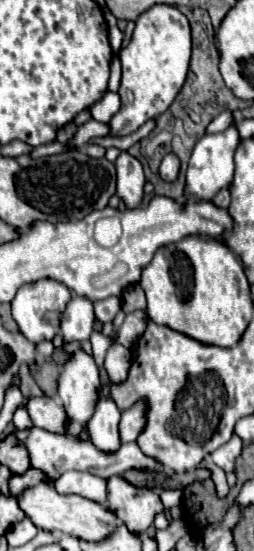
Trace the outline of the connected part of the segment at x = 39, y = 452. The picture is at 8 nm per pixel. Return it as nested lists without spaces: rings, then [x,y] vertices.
[[[34,426],[32,432],[30,432],[30,436],[26,438],[26,444],[28,444],[32,466],[36,470],[40,470],[50,484],[54,480],[58,480],[68,470],[84,470],[84,472],[90,472],[90,474],[100,476],[100,478],[110,478],[110,476],[122,474],[122,472],[126,472],[130,468],[146,470],[146,472],[162,472],[164,470],[164,466],[156,458],[146,456],[136,442],[122,444],[120,452],[112,452],[112,456],[104,456],[104,452],[96,450],[96,446],[90,440],[88,442],[86,440],[78,442],[78,440],[72,440],[70,436],[48,432],[48,430],[42,430],[42,428]]]

